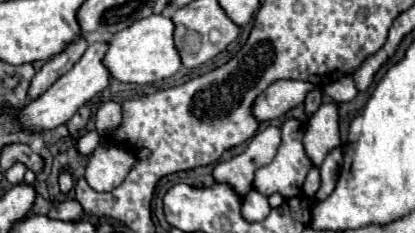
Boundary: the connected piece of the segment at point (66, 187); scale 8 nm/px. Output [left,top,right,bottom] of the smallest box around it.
[58,167,74,193]

